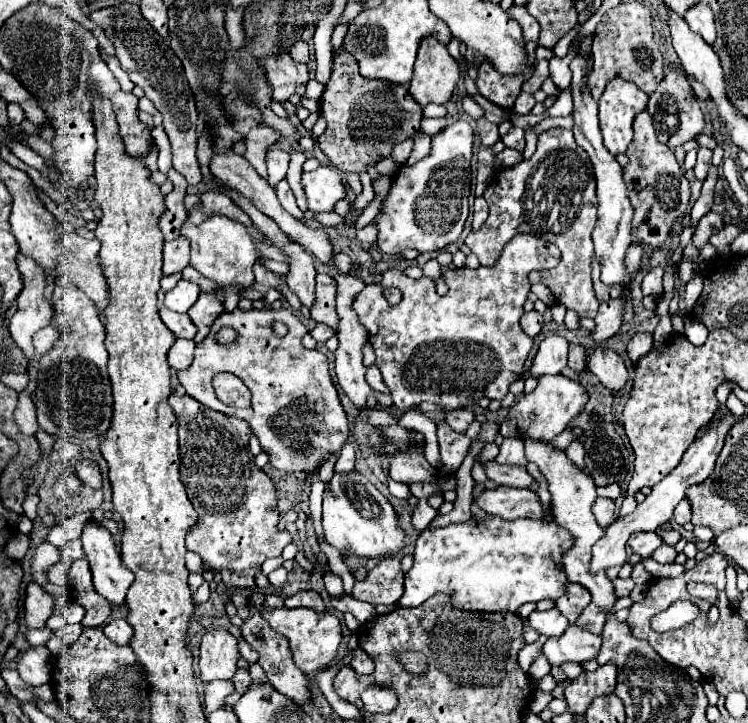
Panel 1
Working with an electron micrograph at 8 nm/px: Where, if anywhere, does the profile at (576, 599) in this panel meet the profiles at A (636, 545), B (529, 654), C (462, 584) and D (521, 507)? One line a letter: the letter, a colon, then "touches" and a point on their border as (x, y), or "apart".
A: apart
B: apart
C: touches (564, 592)
D: apart

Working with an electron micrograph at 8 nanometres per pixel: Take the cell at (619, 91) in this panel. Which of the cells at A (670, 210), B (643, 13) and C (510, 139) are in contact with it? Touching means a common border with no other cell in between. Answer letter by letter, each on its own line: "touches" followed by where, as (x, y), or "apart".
A: touches (633, 129)
B: touches (626, 81)
C: apart

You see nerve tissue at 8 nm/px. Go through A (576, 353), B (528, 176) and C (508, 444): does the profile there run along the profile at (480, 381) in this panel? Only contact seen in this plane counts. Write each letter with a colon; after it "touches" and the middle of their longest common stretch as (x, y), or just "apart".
A: apart
B: touches (534, 269)
C: apart

